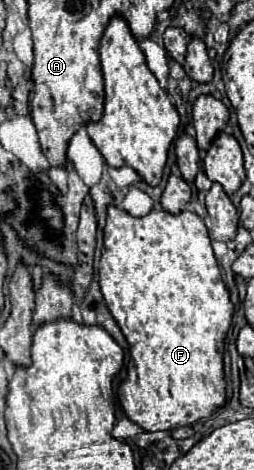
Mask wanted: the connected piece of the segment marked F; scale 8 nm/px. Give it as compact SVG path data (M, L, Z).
M110 204L104 228L106 244L98 266L99 286L108 310L130 344L132 366L128 366L128 376L118 388L118 400L126 416L146 432L174 430L208 418L226 400L222 352L234 306L222 282L204 220L188 210L170 214L160 208L134 218Z

